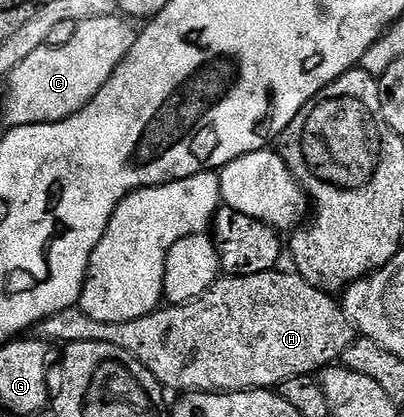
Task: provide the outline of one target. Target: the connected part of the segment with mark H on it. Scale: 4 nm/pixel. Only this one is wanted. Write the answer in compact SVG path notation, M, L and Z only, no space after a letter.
M295 271L229 276L185 304L168 304L134 322L94 322L80 307L50 314L34 332L49 345L106 342L126 350L165 389L189 392L272 390L286 378L310 376L335 365L358 339L335 295L310 286Z

